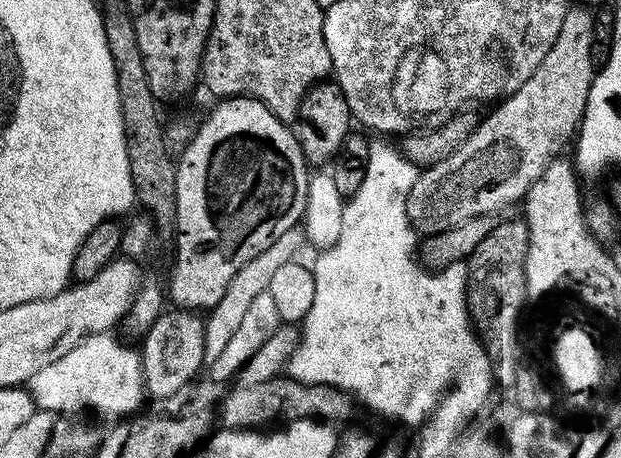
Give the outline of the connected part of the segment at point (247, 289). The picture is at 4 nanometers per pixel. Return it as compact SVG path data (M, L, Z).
M293 229L282 233L274 244L269 248L264 249L262 253L254 257L253 260L248 261L234 275L227 286L226 293L222 295L221 301L215 307L211 308L205 316L204 333L205 333L205 347L203 351L203 364L211 367L211 365L218 359L219 354L223 349L226 349L227 342L234 337L235 330L239 325L242 325L242 320L246 317L246 310L250 307L250 303L254 301L255 297L260 293L267 291L270 281L278 273L278 269L286 263L291 263L295 250L299 248L302 243L306 241L306 235L303 230Z

